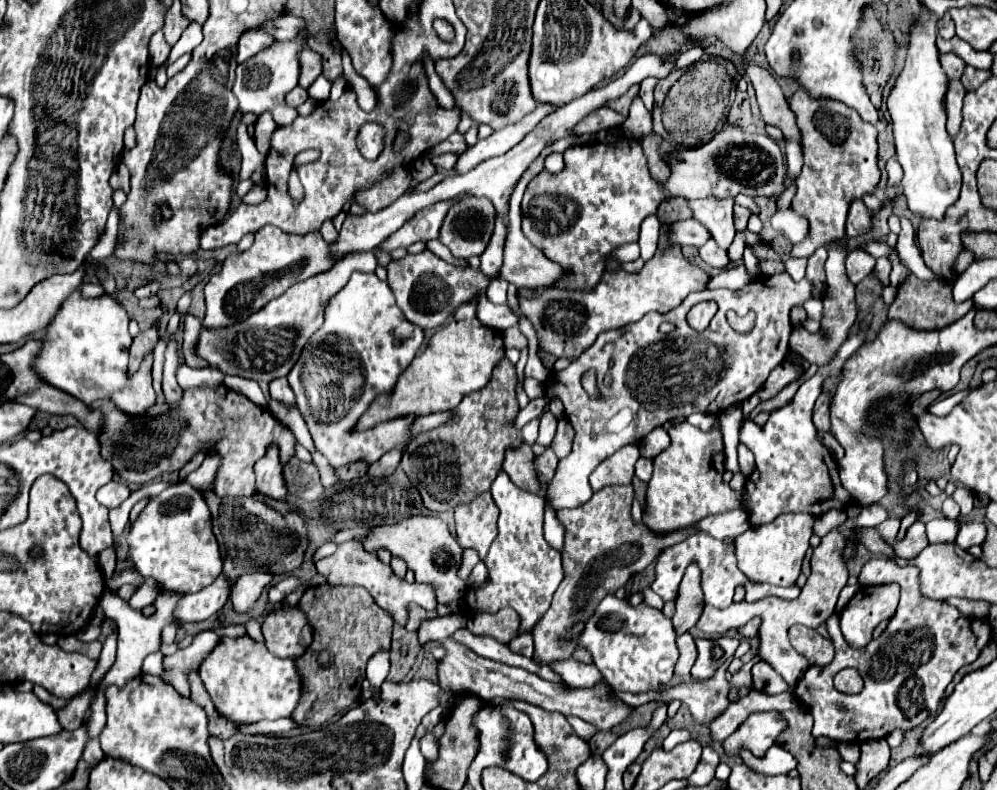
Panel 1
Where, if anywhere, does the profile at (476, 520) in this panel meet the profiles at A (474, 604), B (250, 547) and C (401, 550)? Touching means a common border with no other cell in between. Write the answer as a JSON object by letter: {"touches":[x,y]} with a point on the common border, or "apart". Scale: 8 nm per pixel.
{"A":{"touches":[497,523]},"B":"apart","C":{"touches":[458,543]}}

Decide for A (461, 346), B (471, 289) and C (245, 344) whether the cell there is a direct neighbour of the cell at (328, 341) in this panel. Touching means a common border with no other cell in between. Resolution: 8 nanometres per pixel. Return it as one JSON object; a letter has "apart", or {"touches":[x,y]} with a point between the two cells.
{"A":{"touches":[387,395]},"B":{"touches":[400,309]},"C":{"touches":[323,315]}}

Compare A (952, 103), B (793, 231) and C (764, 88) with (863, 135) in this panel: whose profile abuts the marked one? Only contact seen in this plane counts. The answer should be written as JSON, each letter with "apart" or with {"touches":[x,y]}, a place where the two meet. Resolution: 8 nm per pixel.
{"A":"apart","B":{"touches":[805,219]},"C":{"touches":[795,119]}}

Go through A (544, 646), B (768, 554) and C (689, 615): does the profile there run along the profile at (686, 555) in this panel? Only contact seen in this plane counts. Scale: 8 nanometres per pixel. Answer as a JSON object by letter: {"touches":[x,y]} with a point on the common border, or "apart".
{"A":{"touches":[674,545]},"B":{"touches":[742,571]},"C":{"touches":[699,580]}}

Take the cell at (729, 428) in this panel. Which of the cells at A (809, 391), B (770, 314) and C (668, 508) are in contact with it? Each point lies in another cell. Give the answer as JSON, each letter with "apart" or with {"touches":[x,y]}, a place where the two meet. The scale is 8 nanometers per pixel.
{"A":{"touches":[739,430]},"B":{"touches":[730,407]},"C":{"touches":[723,446]}}

